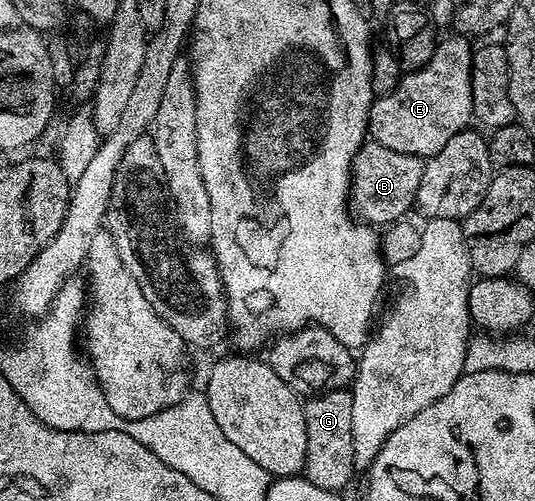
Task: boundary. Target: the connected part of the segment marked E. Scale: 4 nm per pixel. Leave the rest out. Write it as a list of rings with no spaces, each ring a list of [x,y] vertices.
[[[454,34],[448,40],[440,39],[435,46],[433,58],[425,66],[408,71],[406,75],[400,79],[399,84],[389,94],[378,97],[371,105],[371,113],[367,119],[370,139],[376,140],[381,146],[389,146],[389,150],[397,150],[397,154],[413,154],[420,158],[430,158],[436,156],[443,149],[445,142],[449,142],[449,138],[453,138],[453,134],[464,131],[468,127],[467,123],[472,123],[475,107],[473,106],[473,94],[471,93],[471,58],[473,55],[473,44],[466,35]]]

